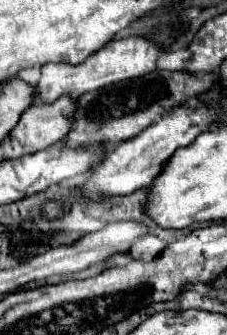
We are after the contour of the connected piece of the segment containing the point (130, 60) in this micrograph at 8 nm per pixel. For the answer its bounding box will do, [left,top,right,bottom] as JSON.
[34,37,164,103]

